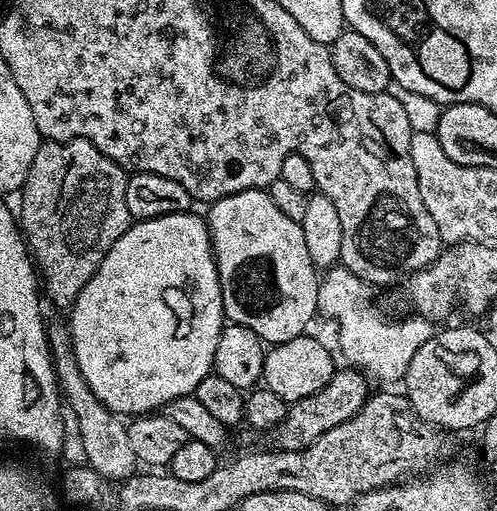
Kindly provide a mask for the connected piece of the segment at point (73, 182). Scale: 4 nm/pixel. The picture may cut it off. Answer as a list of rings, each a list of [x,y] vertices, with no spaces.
[[[64,139],[61,141],[46,141],[36,153],[36,161],[32,161],[32,169],[26,178],[26,184],[22,186],[20,198],[22,198],[22,215],[20,211],[20,226],[22,234],[26,240],[27,248],[36,264],[37,270],[40,272],[41,278],[44,280],[44,291],[50,294],[50,299],[56,306],[62,309],[69,309],[76,301],[76,297],[80,293],[80,289],[84,289],[84,285],[88,283],[92,277],[92,273],[96,273],[96,269],[100,265],[100,261],[104,261],[104,253],[108,253],[108,249],[112,249],[112,245],[116,245],[116,241],[130,228],[131,217],[128,213],[128,205],[126,204],[126,181],[127,172],[117,163],[108,157],[104,157],[104,153],[100,153],[100,149],[96,149],[96,145],[92,145],[83,139]]]

